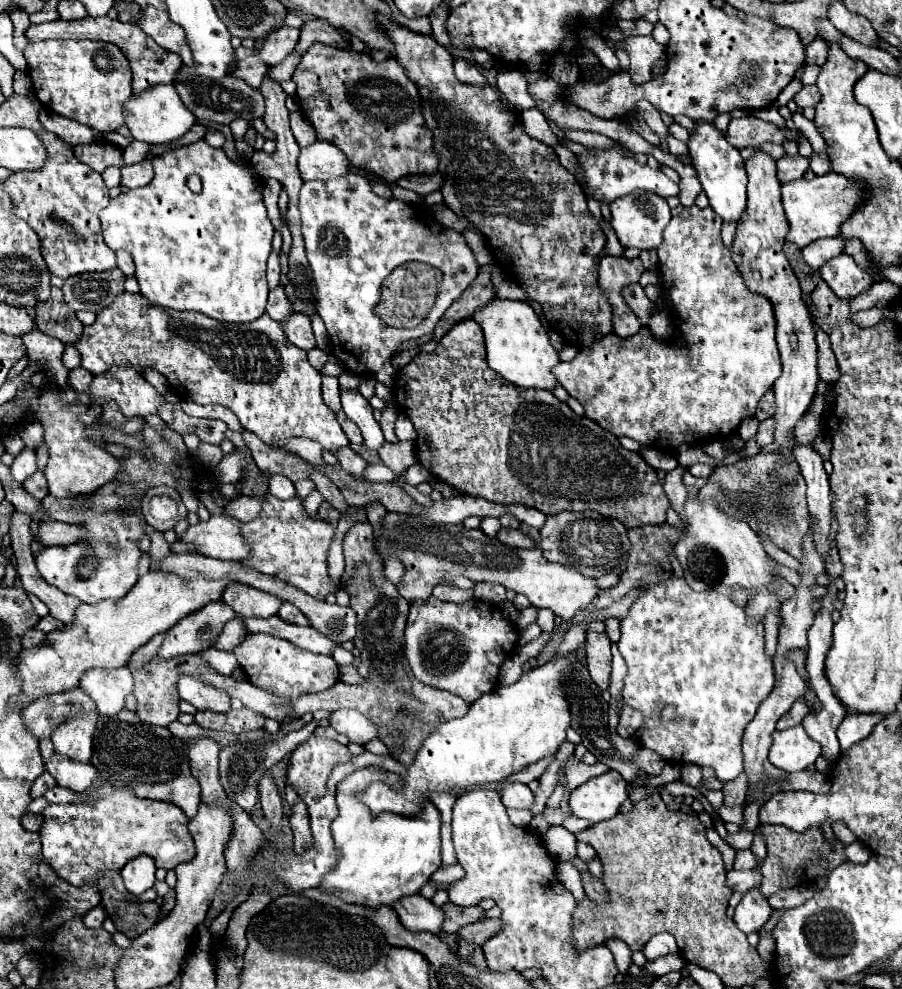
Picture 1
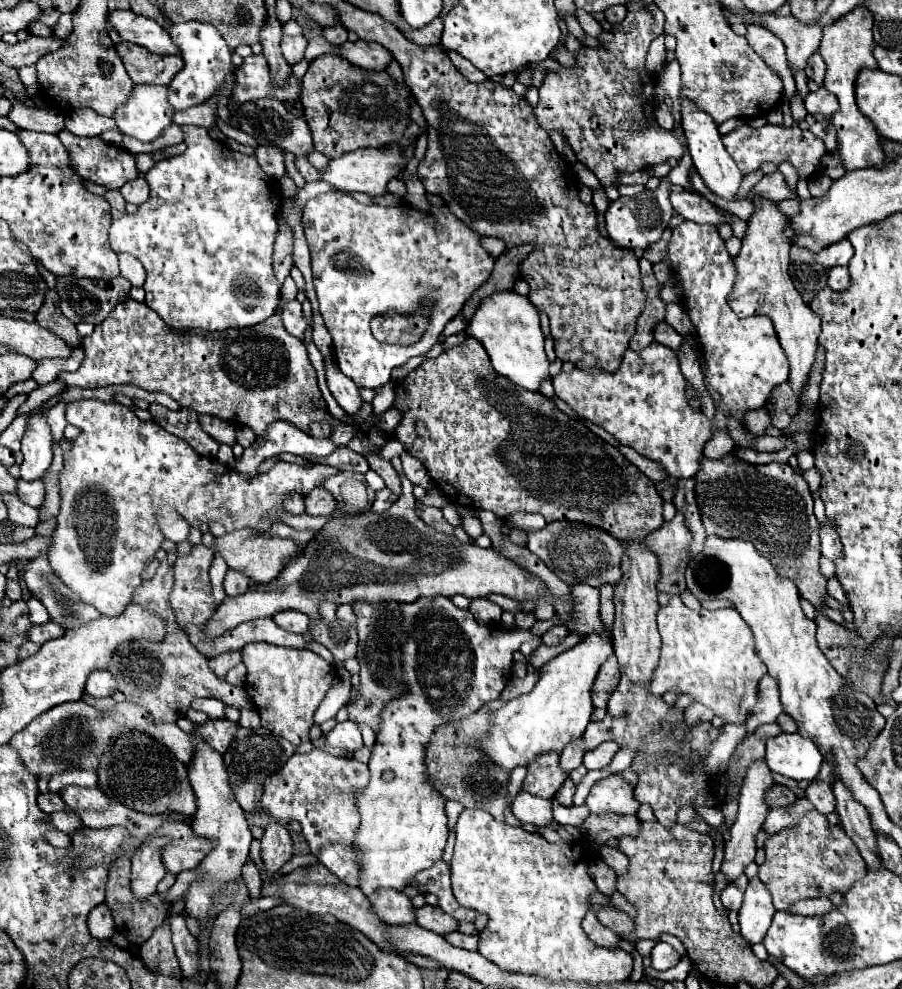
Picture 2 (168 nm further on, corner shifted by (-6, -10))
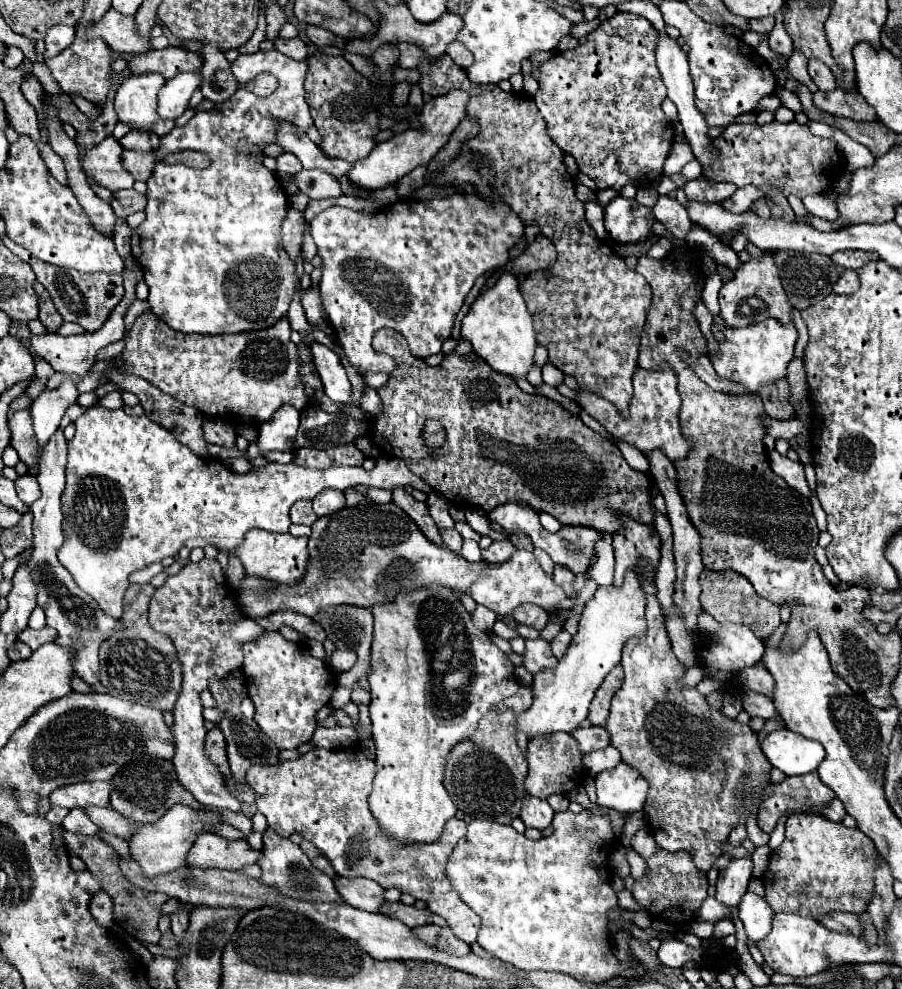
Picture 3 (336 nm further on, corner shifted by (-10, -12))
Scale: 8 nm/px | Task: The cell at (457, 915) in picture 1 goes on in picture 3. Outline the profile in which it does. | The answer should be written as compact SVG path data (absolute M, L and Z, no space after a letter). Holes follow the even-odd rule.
M386 902L382 906L382 914L390 916L390 918L396 918L400 922L404 922L406 926L410 928L418 928L418 926L426 926L430 924L430 916L432 912L428 908L416 908L416 906L406 906L402 902Z

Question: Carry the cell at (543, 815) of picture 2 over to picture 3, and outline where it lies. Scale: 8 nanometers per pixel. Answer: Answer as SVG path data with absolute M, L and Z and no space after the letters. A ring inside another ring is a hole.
M526 796L526 800L522 802L522 812L520 812L520 820L528 826L528 828L536 828L536 830L544 830L552 824L552 816L554 810L550 808L550 804L542 798L534 798L534 796Z

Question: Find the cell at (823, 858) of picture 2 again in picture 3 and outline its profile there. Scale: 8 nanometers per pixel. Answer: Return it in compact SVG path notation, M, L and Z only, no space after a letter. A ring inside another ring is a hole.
M792 814L786 822L786 838L772 852L768 870L762 876L766 888L766 902L774 912L790 912L818 920L830 912L864 912L874 894L876 848L874 842L858 828L846 828L818 814Z

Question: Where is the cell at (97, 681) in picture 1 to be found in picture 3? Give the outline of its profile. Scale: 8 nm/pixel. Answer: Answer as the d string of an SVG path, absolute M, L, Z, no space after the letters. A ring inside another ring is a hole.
M58 430L50 442L44 448L42 454L42 468L40 474L36 476L42 496L38 502L30 506L32 516L34 516L34 552L28 562L30 566L30 576L36 584L38 590L38 606L44 608L46 612L46 624L54 626L58 630L58 644L68 644L68 646L78 646L80 650L76 652L74 658L74 670L78 676L88 682L90 686L100 684L98 680L98 668L100 668L100 656L98 648L108 636L108 632L116 626L116 620L106 616L96 600L82 592L70 572L58 562L56 552L64 542L64 532L62 532L62 510L60 510L60 496L64 492L64 468L66 468L66 438L62 430Z

